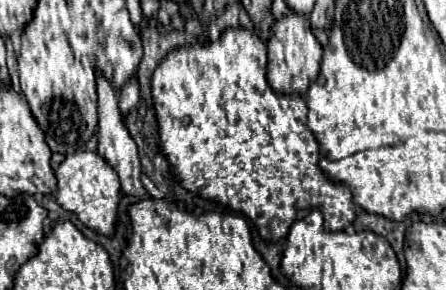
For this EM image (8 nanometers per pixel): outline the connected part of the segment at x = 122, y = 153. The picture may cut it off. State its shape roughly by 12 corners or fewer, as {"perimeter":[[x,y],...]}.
{"perimeter":[[97,77],[97,151],[143,197],[139,153],[119,109],[119,93]]}

